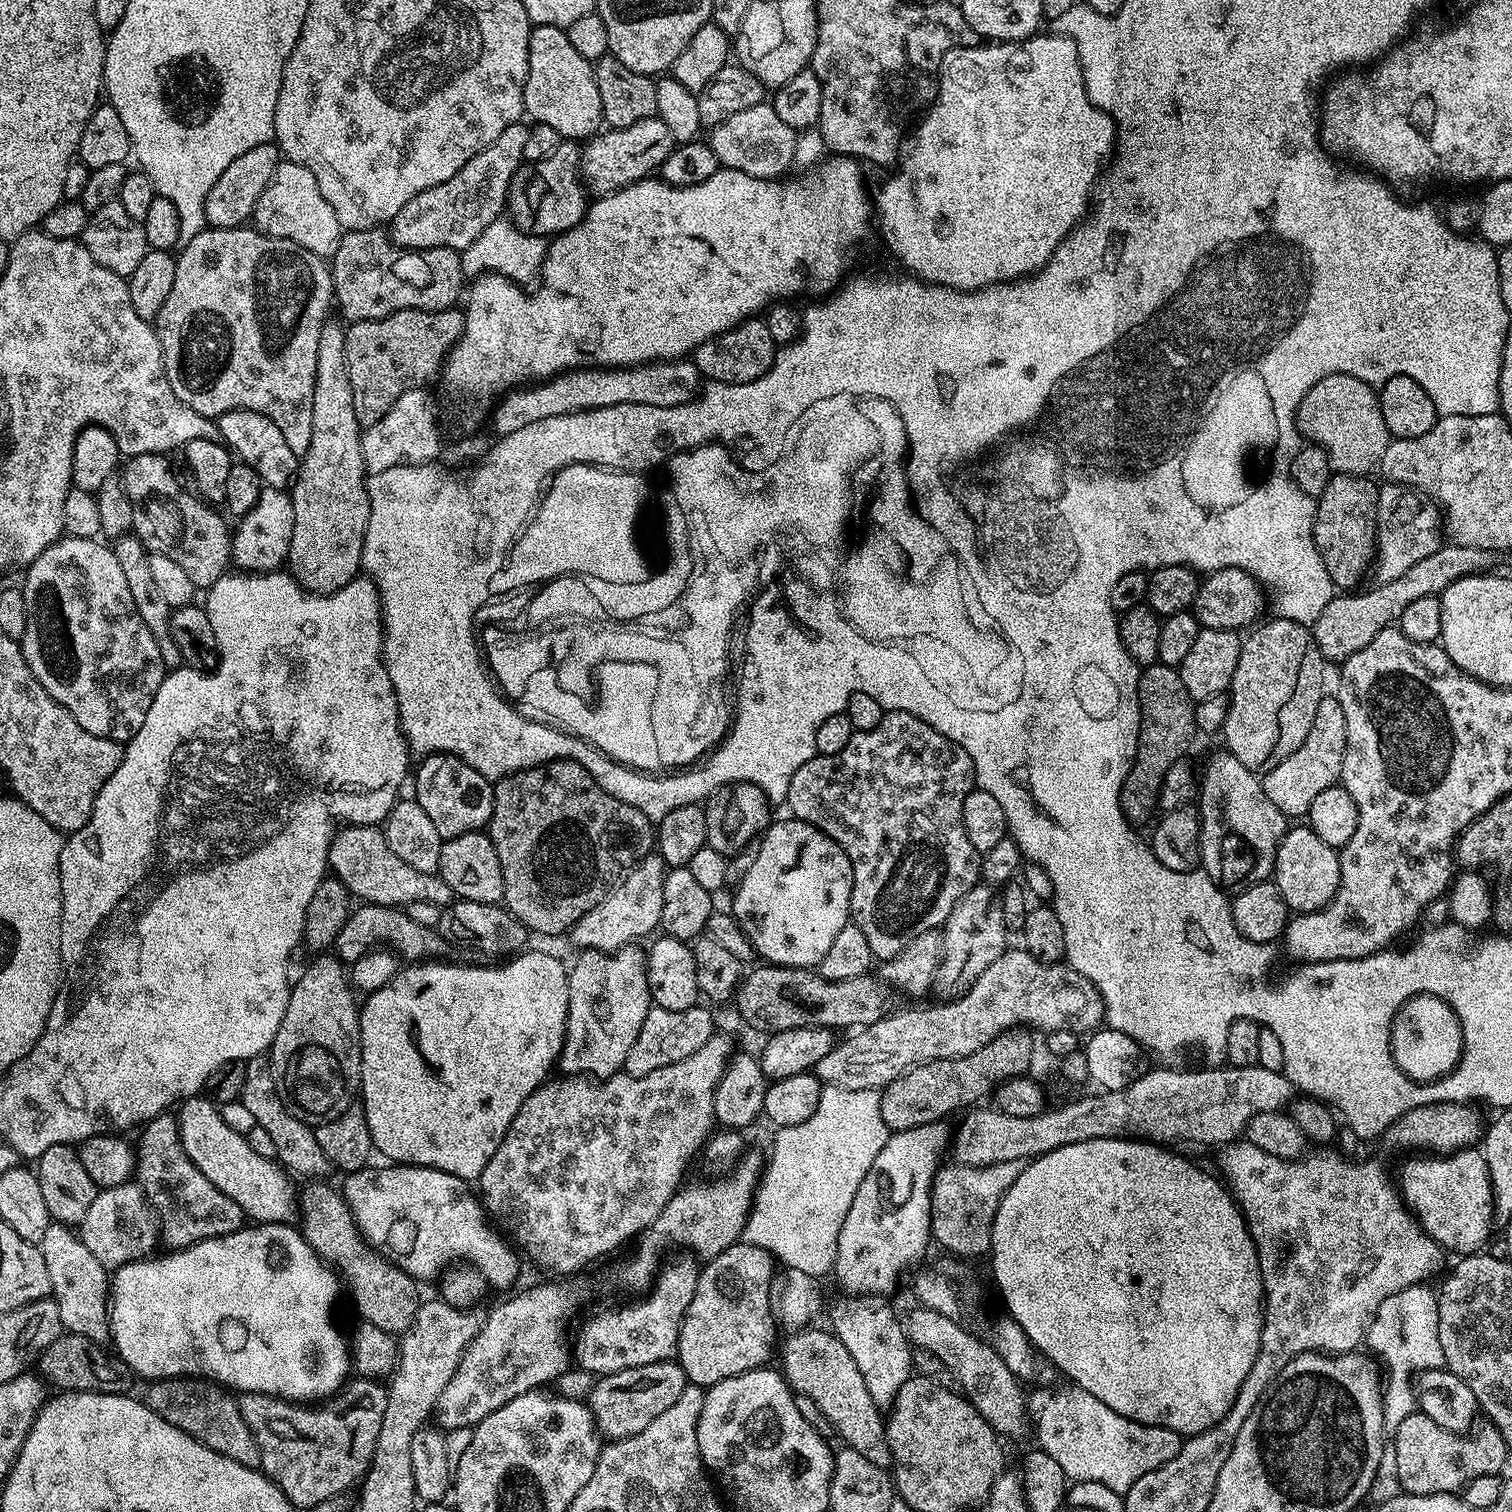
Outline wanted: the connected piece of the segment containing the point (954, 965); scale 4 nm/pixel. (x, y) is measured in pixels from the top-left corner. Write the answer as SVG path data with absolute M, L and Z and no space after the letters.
M986 883L975 884L950 910L946 922L942 925L944 954L936 968L934 977L934 992L940 998L955 998L972 984L986 966L998 962L998 958L1009 947L1010 933L1002 918L1002 902L1000 892L993 885Z

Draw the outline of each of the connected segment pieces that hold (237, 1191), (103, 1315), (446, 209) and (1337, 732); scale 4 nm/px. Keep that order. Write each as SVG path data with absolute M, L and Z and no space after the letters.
M207 1095L191 1096L179 1105L178 1111L182 1150L186 1150L190 1162L194 1162L226 1198L234 1198L234 1202L242 1206L245 1217L262 1224L282 1224L297 1215L297 1185L292 1185L291 1178L279 1168L276 1160L254 1154L247 1135L230 1130L230 1126L222 1122L219 1107Z
M55 1222L49 1224L44 1239L40 1241L38 1247L42 1258L46 1258L46 1270L50 1274L50 1286L52 1287L51 1299L55 1300L58 1306L58 1314L64 1323L64 1332L92 1340L101 1346L107 1345L110 1340L108 1331L109 1269L104 1268L102 1262L98 1262L98 1258L94 1258L94 1254L90 1254L90 1250L86 1250L79 1235L66 1224Z
M521 122L506 126L498 138L486 150L474 154L454 178L430 190L422 190L390 221L391 243L400 250L419 250L421 248L455 248L463 250L471 246L490 226L490 222L501 219L508 203L508 191L514 174L525 163L524 151L529 125Z
M1326 694L1322 702L1318 702L1318 710L1314 713L1314 722L1310 722L1310 734L1306 734L1306 742L1290 754L1290 758L1282 758L1274 770L1263 773L1262 783L1266 790L1266 798L1282 810L1289 818L1307 817L1310 802L1322 794L1322 790L1335 788L1341 783L1342 762L1346 754L1346 714L1342 714L1342 706L1335 695Z

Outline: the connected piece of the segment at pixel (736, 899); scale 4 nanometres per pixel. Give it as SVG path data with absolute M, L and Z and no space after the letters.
M787 818L788 820L780 820L769 823L759 837L761 849L758 850L758 856L751 863L750 870L735 885L736 893L732 896L732 908L730 907L730 915L740 923L740 929L746 934L746 938L752 943L752 951L757 957L761 956L761 961L768 964L776 964L780 968L811 968L815 969L822 962L822 958L826 958L826 954L830 950L830 945L834 943L834 938L838 938L838 930L842 930L842 926L846 926L850 922L850 894L852 893L852 867L850 866L850 858L846 858L846 854L842 850L842 846L838 846L838 842L834 842L825 832L818 830L814 826L810 826L806 822L795 818Z

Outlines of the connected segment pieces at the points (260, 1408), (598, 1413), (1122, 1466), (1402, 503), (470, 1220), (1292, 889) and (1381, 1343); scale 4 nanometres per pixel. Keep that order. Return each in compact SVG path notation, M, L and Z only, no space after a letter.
M372 1378L354 1380L345 1383L335 1396L311 1406L261 1392L239 1393L236 1405L246 1426L250 1426L250 1434L254 1434L254 1442L258 1442L260 1468L264 1475L279 1486L282 1494L286 1494L293 1509L311 1510L335 1496L344 1496L351 1484L359 1485L368 1475L368 1467L372 1464L372 1455L378 1442L378 1430L382 1430L382 1414L386 1414L388 1389Z
M670 1360L599 1377L590 1397L592 1417L596 1419L596 1431L608 1442L642 1434L642 1430L646 1430L646 1426L650 1426L650 1422L658 1418L658 1414L670 1410L670 1406L674 1406L674 1402L682 1398L682 1390L687 1384L688 1379L680 1369L679 1363Z
M1067 1386L1061 1392L1056 1392L1040 1408L1040 1413L1034 1416L1034 1432L1036 1428L1036 1440L1039 1451L1050 1454L1058 1466L1062 1466L1065 1477L1075 1482L1102 1482L1102 1486L1110 1486L1121 1494L1128 1492L1142 1474L1170 1462L1174 1454L1180 1452L1182 1437L1179 1432L1169 1428L1159 1428L1149 1424L1139 1424L1122 1414L1118 1410L1110 1410L1106 1402L1098 1402L1094 1394L1075 1386Z
M1388 486L1380 488L1380 503L1376 505L1376 551L1378 555L1374 560L1374 572L1376 568L1375 583L1377 585L1394 582L1394 578L1402 578L1402 574L1406 574L1406 570L1410 570L1414 562L1422 562L1422 558L1430 558L1430 554L1434 554L1442 547L1442 539L1440 540L1440 532L1442 536L1441 509L1415 491L1401 491L1396 486L1388 487L1392 489L1386 487Z
M393 1163L384 1166L388 1168L372 1167L365 1166L359 1172L347 1173L345 1180L348 1181L342 1184L344 1201L350 1206L352 1217L356 1219L356 1228L369 1248L375 1248L391 1264L397 1264L403 1272L409 1272L420 1282L435 1281L445 1268L460 1261L474 1265L493 1287L508 1288L519 1278L520 1266L512 1253L513 1245L503 1235L496 1236L497 1229L490 1223L483 1203L473 1189L472 1192L468 1189L471 1188L469 1181L437 1168L422 1168L419 1164Z
M1289 827L1278 846L1274 882L1293 913L1303 914L1326 908L1340 889L1339 851L1326 846L1326 842L1322 842L1322 838L1318 838L1318 834L1314 834L1310 827Z
M1427 1283L1415 1284L1414 1286L1410 1286L1406 1290L1402 1290L1398 1294L1394 1294L1390 1298L1386 1298L1386 1302L1382 1302L1379 1309L1376 1311L1376 1315L1373 1316L1372 1320L1368 1324L1368 1335L1366 1337L1367 1347L1372 1347L1374 1351L1377 1352L1378 1355L1381 1356L1382 1359L1385 1360L1386 1366L1390 1372L1387 1380L1386 1376L1386 1387L1383 1389L1381 1396L1383 1398L1383 1430L1387 1437L1395 1437L1395 1434L1398 1428L1401 1426L1402 1422L1406 1420L1414 1411L1417 1411L1418 1405L1416 1402L1415 1395L1415 1387L1412 1377L1415 1374L1419 1374L1425 1372L1426 1370L1430 1370L1431 1368L1443 1368L1444 1367L1444 1355L1442 1354L1442 1342L1438 1342L1438 1306L1436 1305L1436 1297L1437 1293L1435 1291L1432 1292L1428 1289L1429 1285Z

